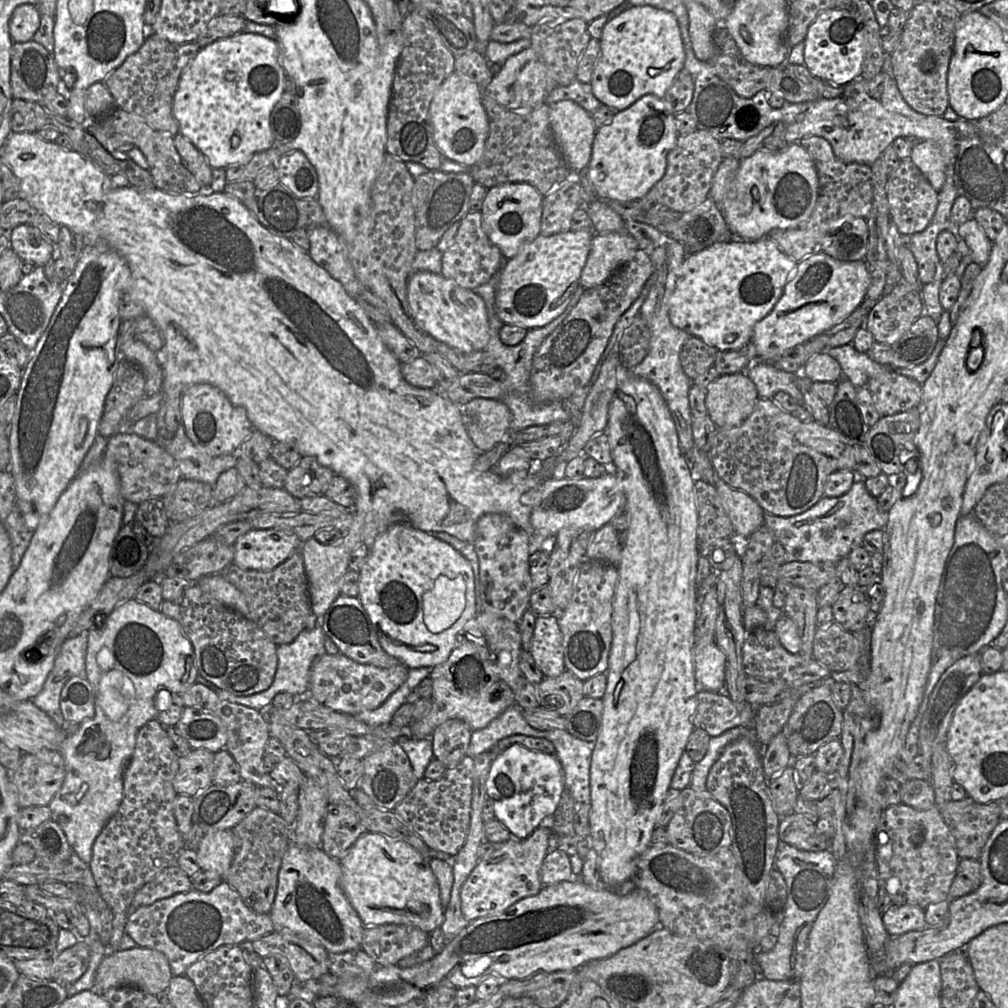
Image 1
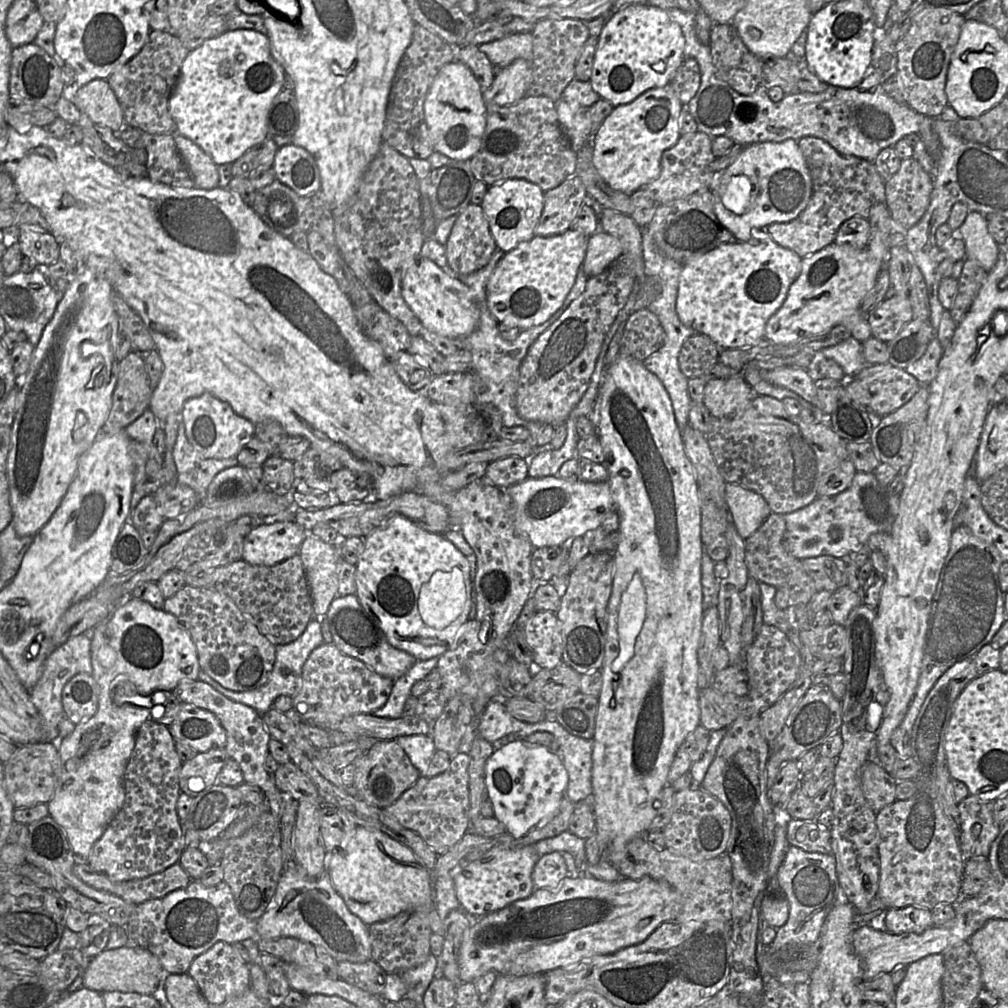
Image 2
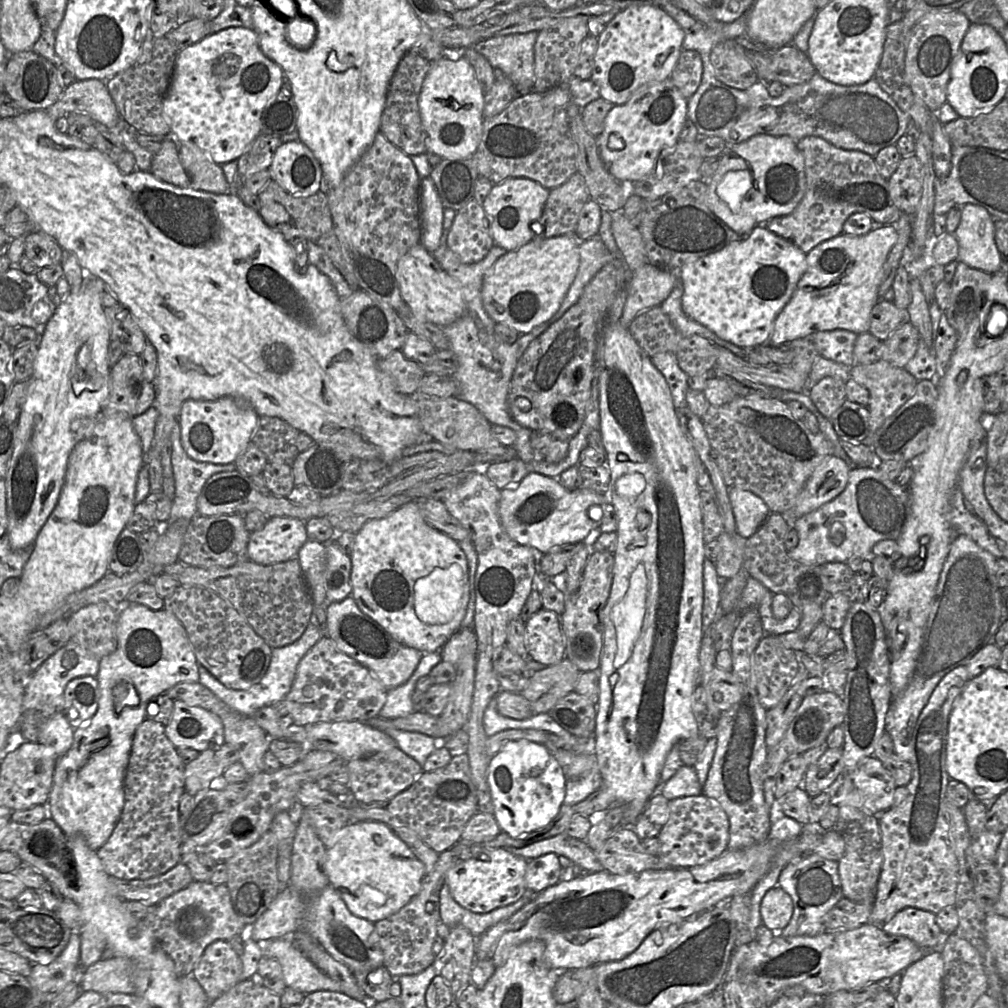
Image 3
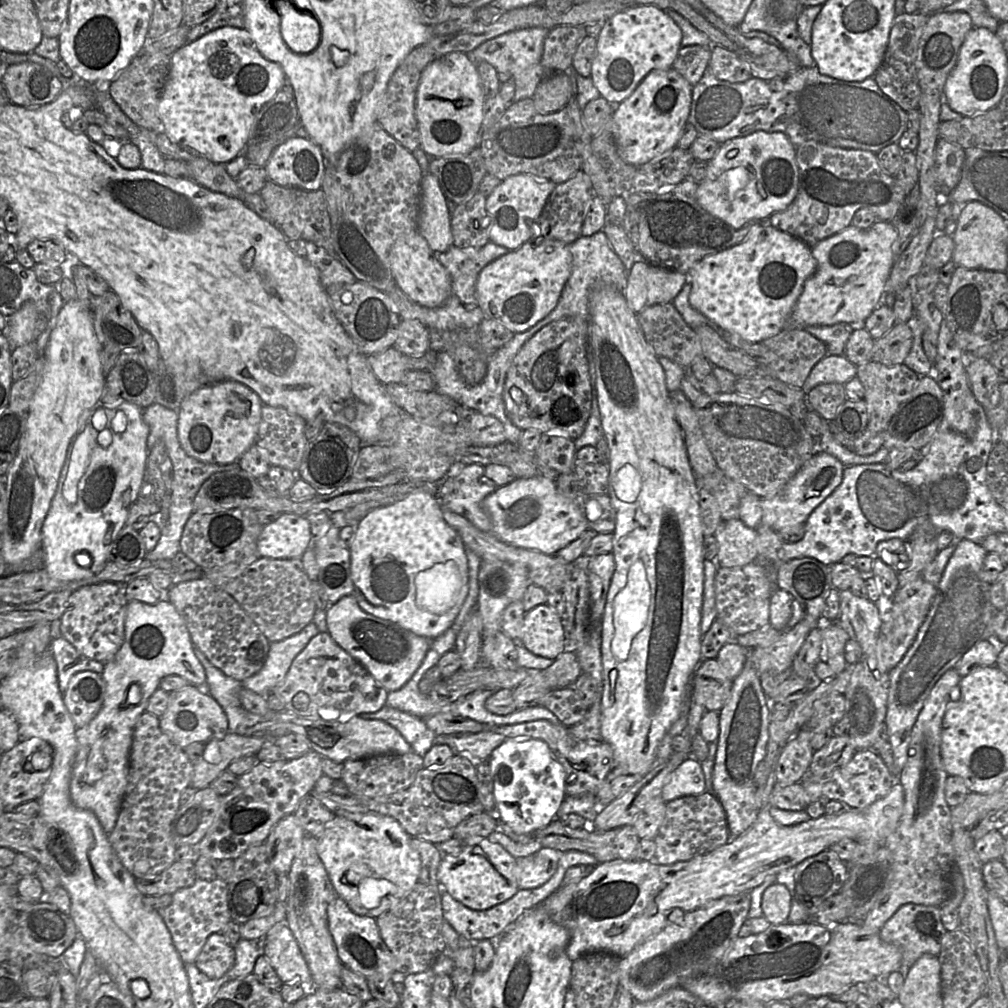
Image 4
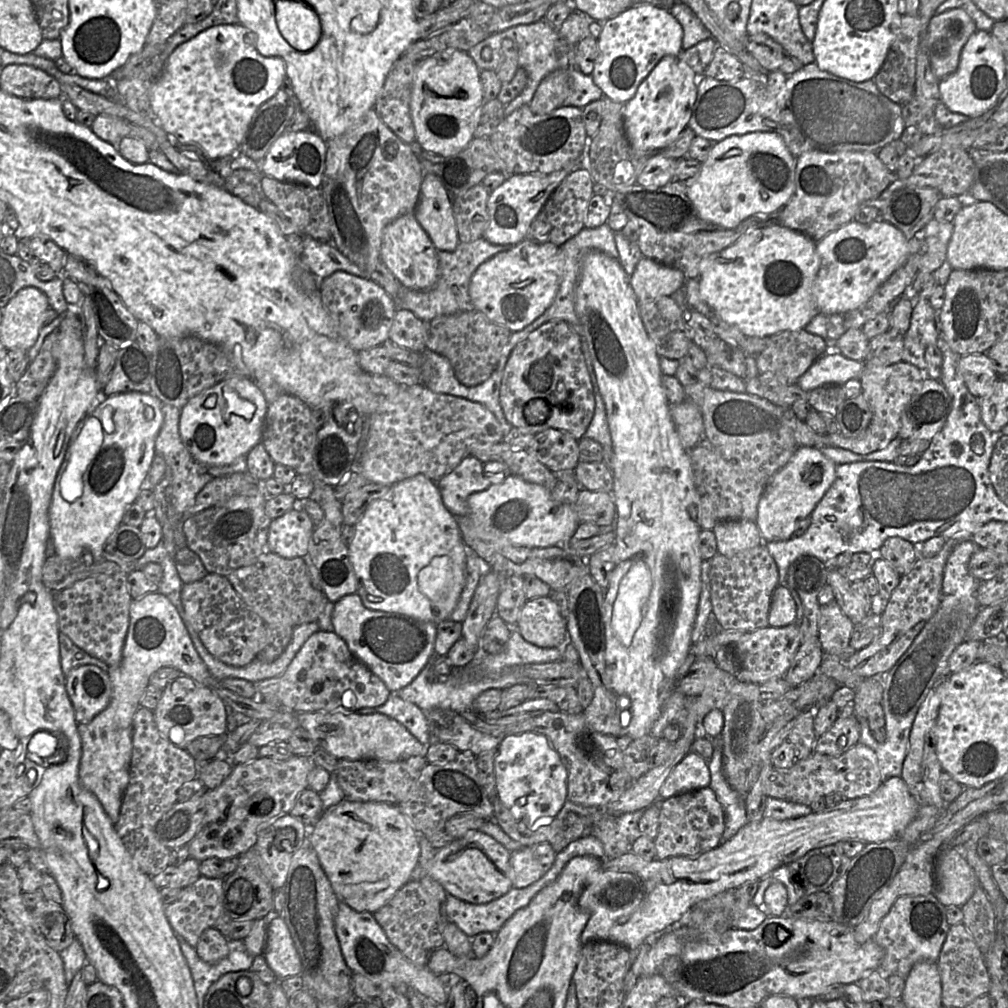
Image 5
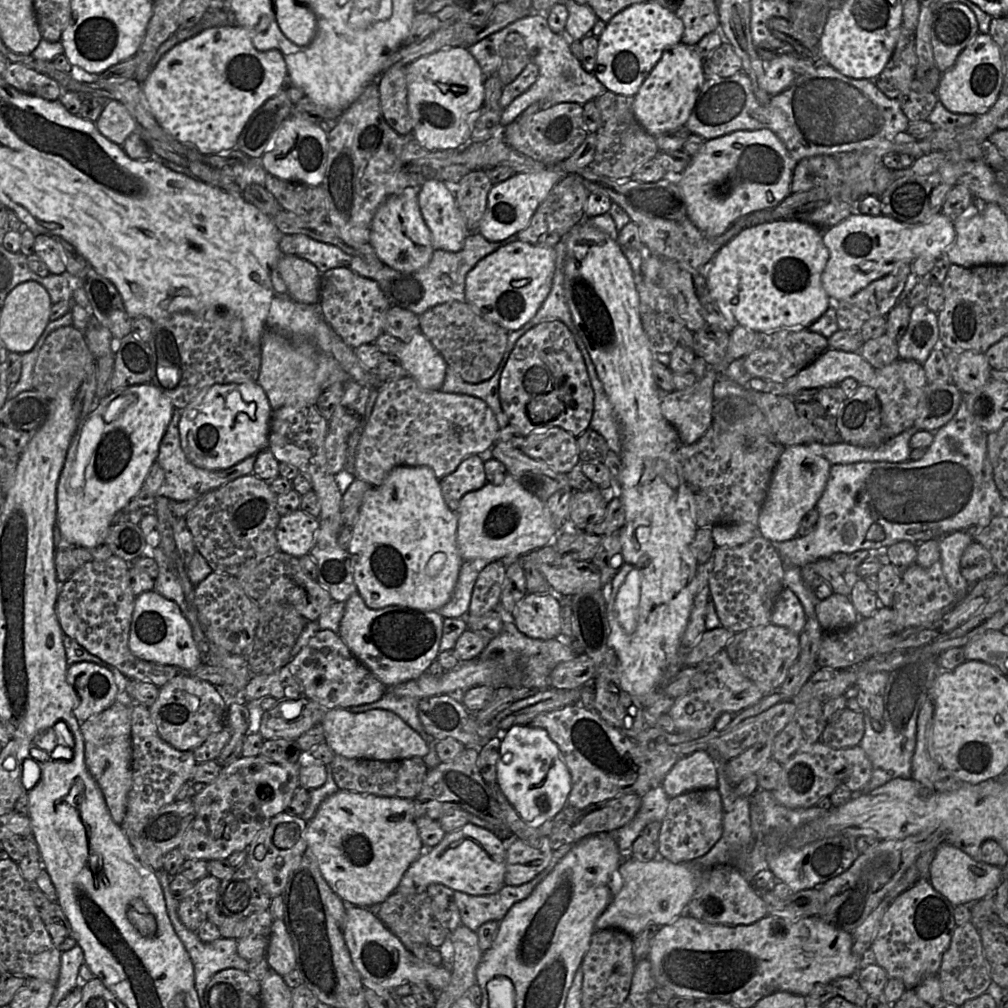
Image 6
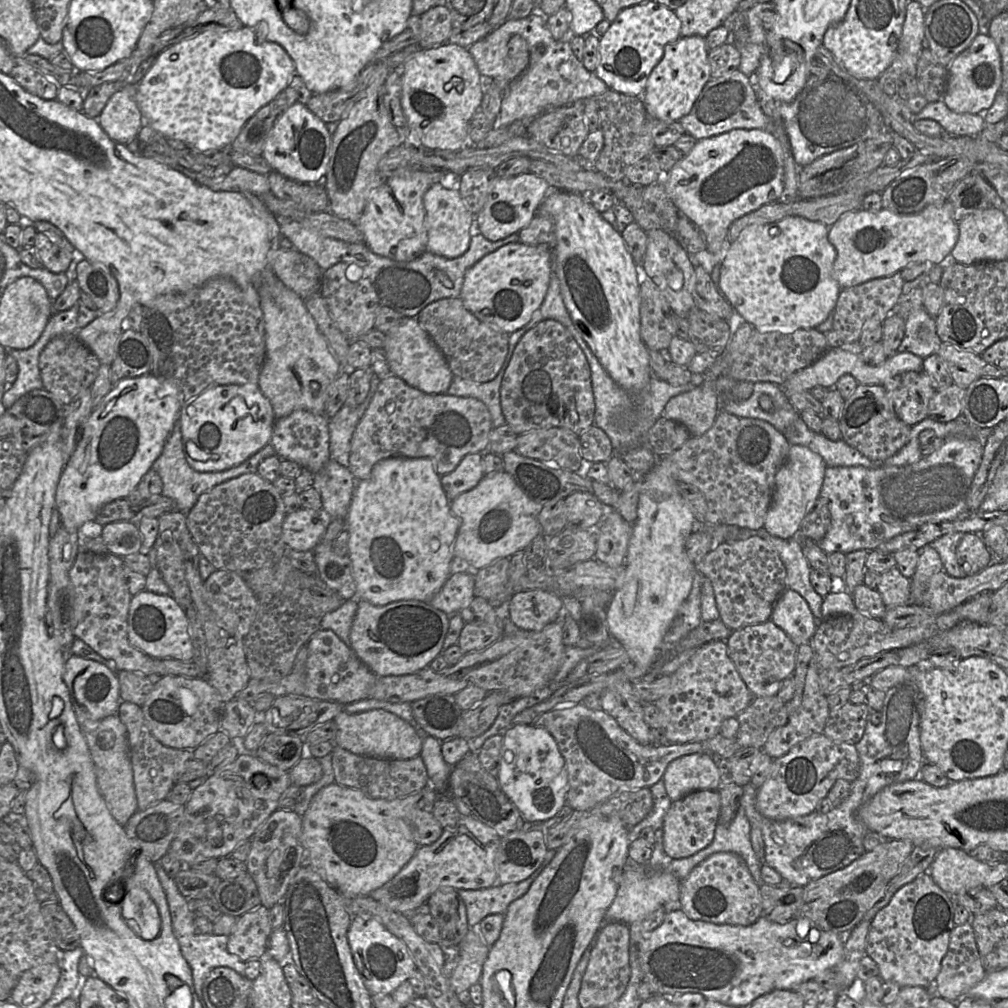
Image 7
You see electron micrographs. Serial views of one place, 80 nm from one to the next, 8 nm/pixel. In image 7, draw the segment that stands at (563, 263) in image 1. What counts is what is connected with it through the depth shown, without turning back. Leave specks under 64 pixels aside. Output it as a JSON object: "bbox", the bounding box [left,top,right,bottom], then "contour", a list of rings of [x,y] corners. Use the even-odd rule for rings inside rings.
{"bbox":[460,243,551,334],"contour":[[[508,243],[482,257],[465,273],[460,298],[479,320],[510,334],[525,326],[546,296],[551,275],[549,247]]]}

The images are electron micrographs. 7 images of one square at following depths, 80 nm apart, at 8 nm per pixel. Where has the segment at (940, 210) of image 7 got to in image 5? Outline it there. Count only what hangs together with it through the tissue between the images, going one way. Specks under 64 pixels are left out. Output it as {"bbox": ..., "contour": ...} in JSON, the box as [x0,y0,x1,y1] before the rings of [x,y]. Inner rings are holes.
{"bbox":[813,217,953,315],"contour":[[[878,217],[867,225],[852,220],[829,233],[816,243],[821,265],[813,285],[813,295],[819,313],[843,315],[863,306],[906,256],[924,254],[935,242],[949,242],[953,231],[952,222],[939,222],[933,218],[912,239],[907,239],[897,227]]]}

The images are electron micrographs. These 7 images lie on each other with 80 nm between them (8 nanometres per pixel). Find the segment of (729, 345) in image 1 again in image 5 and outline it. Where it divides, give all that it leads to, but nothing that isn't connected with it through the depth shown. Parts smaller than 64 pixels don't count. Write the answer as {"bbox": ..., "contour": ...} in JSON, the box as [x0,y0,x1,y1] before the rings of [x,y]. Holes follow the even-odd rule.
{"bbox":[699,223,821,337],"contour":[[[779,223],[752,227],[729,247],[702,258],[699,265],[699,294],[701,299],[713,309],[726,323],[737,327],[746,337],[770,337],[784,331],[803,329],[817,314],[819,309],[813,295],[813,285],[820,269],[821,259],[816,243],[805,234],[787,228]]]}

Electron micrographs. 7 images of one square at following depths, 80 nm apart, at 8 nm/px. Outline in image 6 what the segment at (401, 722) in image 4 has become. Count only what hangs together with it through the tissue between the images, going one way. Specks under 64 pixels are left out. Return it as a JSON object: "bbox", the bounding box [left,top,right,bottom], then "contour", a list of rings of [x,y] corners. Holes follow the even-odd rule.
{"bbox":[347,692,425,732],"contour":[[[386,692],[379,700],[352,706],[347,708],[351,713],[362,713],[373,709],[385,709],[398,715],[415,732],[425,731],[418,715],[418,703],[420,699],[414,697],[399,697],[390,692]]]}

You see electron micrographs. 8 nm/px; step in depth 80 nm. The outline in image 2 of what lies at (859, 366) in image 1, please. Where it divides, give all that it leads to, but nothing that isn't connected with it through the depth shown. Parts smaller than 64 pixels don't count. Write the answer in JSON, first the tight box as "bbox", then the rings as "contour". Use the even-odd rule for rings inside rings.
{"bbox":[818,336,869,377],"contour":[[[850,336],[846,340],[818,352],[820,356],[833,359],[843,370],[845,377],[855,377],[869,365],[862,353],[862,343]]]}

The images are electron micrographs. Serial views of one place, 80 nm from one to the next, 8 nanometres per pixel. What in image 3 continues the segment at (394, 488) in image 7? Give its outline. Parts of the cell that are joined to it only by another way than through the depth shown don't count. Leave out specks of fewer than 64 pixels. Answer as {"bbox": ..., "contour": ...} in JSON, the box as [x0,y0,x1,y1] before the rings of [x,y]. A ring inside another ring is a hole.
{"bbox":[351,501,469,653],"contour":[[[410,501],[386,517],[367,521],[357,532],[351,553],[352,596],[358,607],[400,643],[422,653],[440,651],[461,628],[469,598],[469,568],[459,543],[430,526],[417,501]]]}

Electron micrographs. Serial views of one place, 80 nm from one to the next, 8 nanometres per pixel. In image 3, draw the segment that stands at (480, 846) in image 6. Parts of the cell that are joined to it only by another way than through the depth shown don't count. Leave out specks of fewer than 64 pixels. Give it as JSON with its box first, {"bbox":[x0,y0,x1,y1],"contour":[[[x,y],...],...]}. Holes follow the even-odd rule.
{"bbox":[445,848,528,913],"contour":[[[504,848],[484,849],[469,860],[456,863],[445,877],[454,900],[474,913],[488,913],[507,906],[528,893],[525,882],[527,860]]]}

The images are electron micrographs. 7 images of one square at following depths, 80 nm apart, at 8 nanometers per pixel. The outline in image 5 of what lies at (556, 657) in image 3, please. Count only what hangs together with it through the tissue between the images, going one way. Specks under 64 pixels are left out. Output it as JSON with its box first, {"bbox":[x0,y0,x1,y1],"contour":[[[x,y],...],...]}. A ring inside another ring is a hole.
{"bbox":[516,595,566,647],"contour":[[[550,595],[527,600],[516,628],[526,641],[539,647],[564,647],[566,620]]]}

